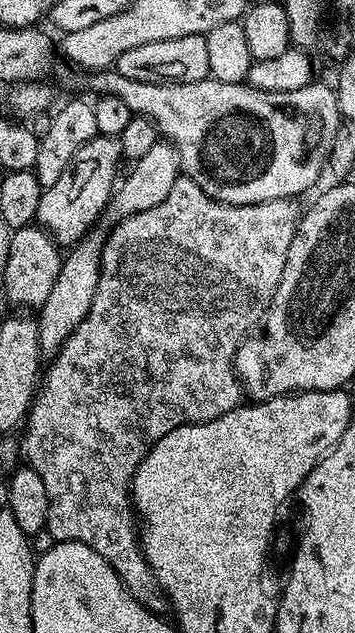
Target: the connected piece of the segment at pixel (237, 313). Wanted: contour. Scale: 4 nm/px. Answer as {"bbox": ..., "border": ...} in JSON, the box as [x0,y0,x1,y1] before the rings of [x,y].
{"bbox":[22,176,302,612],"border":[[[181,176],[174,184],[174,188],[170,188],[170,196],[166,196],[166,200],[162,200],[162,204],[158,204],[154,208],[150,208],[146,212],[138,212],[129,218],[121,218],[115,223],[116,226],[112,231],[107,231],[104,239],[104,250],[100,253],[100,275],[98,276],[98,292],[94,296],[94,304],[90,304],[90,312],[86,312],[86,320],[82,320],[82,324],[78,324],[78,328],[74,328],[74,332],[70,332],[70,336],[62,344],[62,348],[57,354],[51,355],[49,364],[42,374],[42,385],[39,387],[38,393],[33,401],[31,410],[28,411],[26,419],[26,427],[28,431],[24,434],[24,446],[22,442],[22,454],[26,457],[27,465],[34,468],[34,472],[38,472],[38,476],[42,476],[42,484],[46,484],[46,496],[48,497],[48,524],[46,529],[50,532],[50,536],[56,542],[81,542],[90,548],[94,548],[94,552],[98,552],[98,556],[102,556],[102,560],[106,560],[110,564],[110,568],[114,568],[114,572],[118,576],[118,580],[122,580],[122,584],[130,592],[130,596],[134,596],[134,600],[138,600],[138,604],[142,604],[147,610],[160,612],[165,609],[166,599],[164,591],[156,585],[156,577],[150,568],[150,564],[144,558],[144,549],[140,546],[140,535],[138,533],[138,518],[134,513],[134,507],[130,497],[132,488],[132,477],[138,468],[138,464],[150,452],[150,448],[154,444],[158,444],[158,440],[162,440],[162,436],[166,436],[166,432],[174,432],[174,428],[179,426],[193,426],[196,422],[209,422],[218,416],[222,416],[226,412],[235,410],[242,402],[242,387],[240,379],[236,377],[236,353],[238,348],[244,342],[244,339],[253,333],[252,330],[261,325],[262,319],[268,312],[268,306],[272,302],[274,292],[278,288],[278,284],[282,280],[282,272],[286,268],[286,256],[290,252],[290,244],[294,240],[296,231],[300,229],[300,219],[302,217],[302,206],[299,201],[290,198],[279,198],[278,200],[270,200],[269,202],[259,202],[258,204],[226,204],[214,200],[210,196],[206,196],[206,192],[202,192],[202,188],[198,188],[198,184],[194,184],[194,180]]]}

